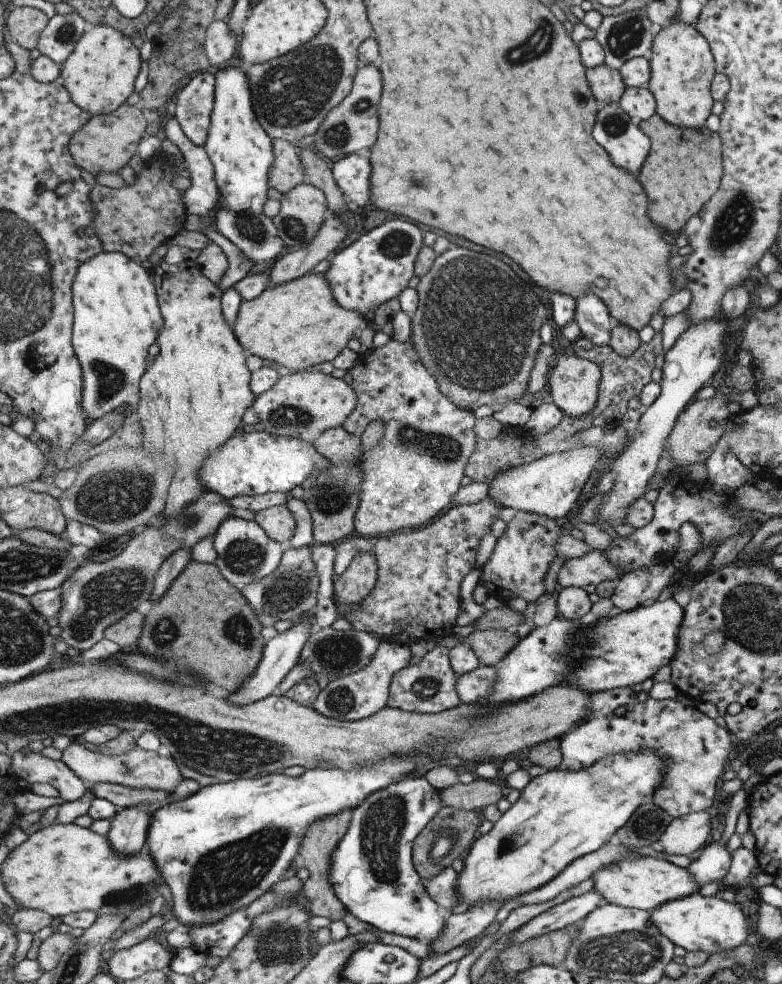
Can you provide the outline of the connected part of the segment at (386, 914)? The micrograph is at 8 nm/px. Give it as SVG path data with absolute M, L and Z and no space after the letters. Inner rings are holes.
M422 777L403 780L399 784L387 786L385 790L377 790L377 794L371 794L367 802L363 802L352 812L349 832L345 834L340 849L333 854L331 882L341 902L359 921L364 921L385 933L415 939L419 943L430 945L441 938L441 934L448 928L449 915L429 895L426 881L416 870L413 854L417 838L444 807L445 802L441 800L437 788Z

